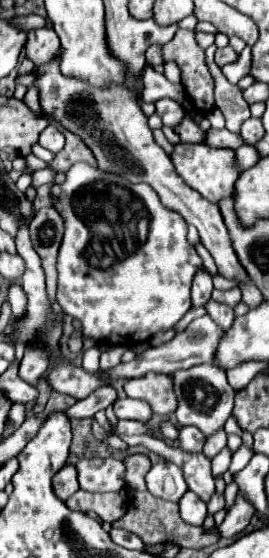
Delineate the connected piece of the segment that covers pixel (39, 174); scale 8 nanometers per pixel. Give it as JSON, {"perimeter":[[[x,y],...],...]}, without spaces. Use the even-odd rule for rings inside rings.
{"perimeter":[[[46,168],[37,170],[32,174],[32,186],[35,188],[41,185],[52,183],[55,177],[55,172],[52,169]],[[49,174],[50,177],[47,177]]]}

